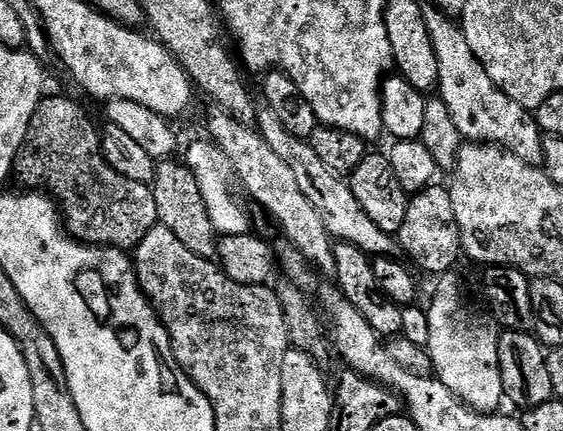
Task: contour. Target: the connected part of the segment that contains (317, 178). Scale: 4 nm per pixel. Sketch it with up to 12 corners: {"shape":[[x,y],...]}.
{"shape":[[276,113],[256,129],[292,168],[331,240],[371,257],[399,254],[397,238],[372,225],[343,176]]}

